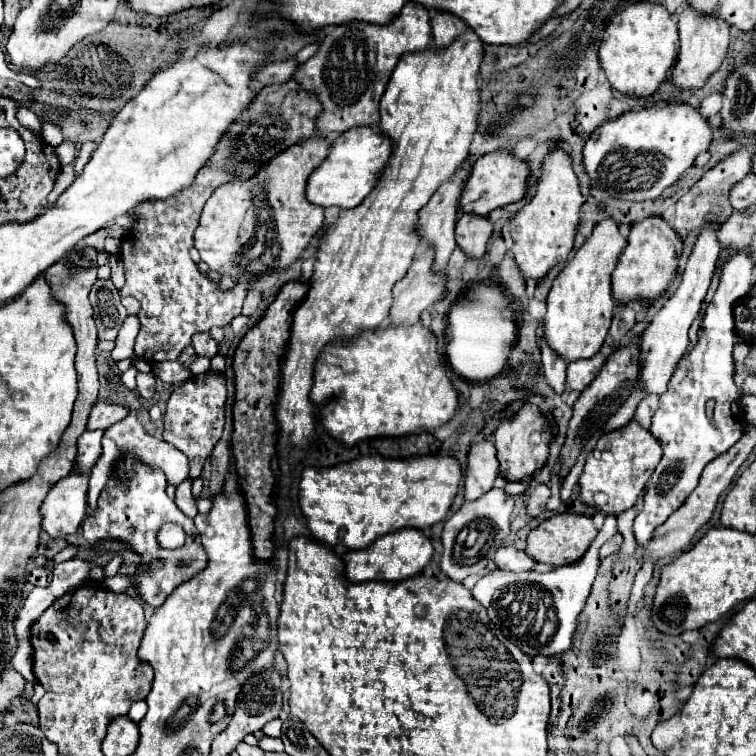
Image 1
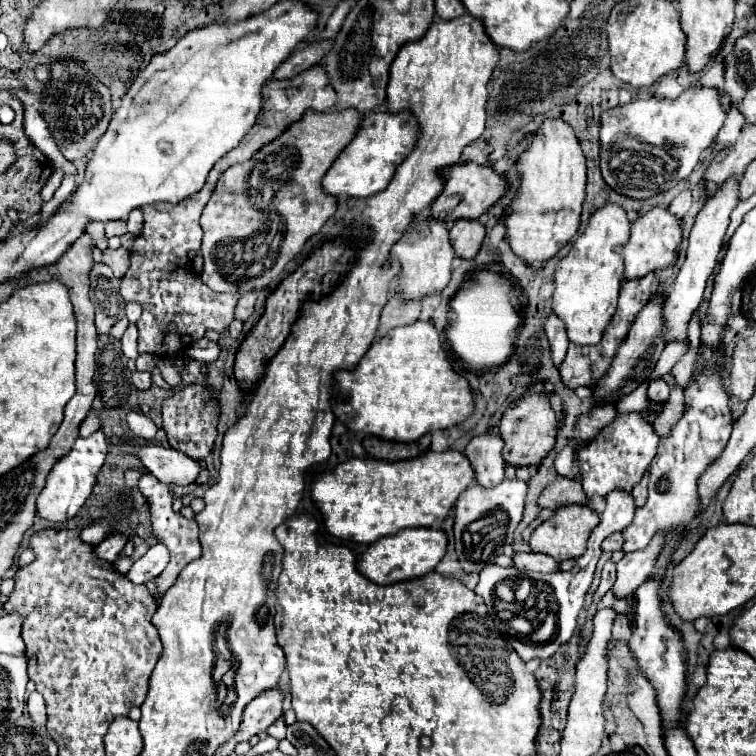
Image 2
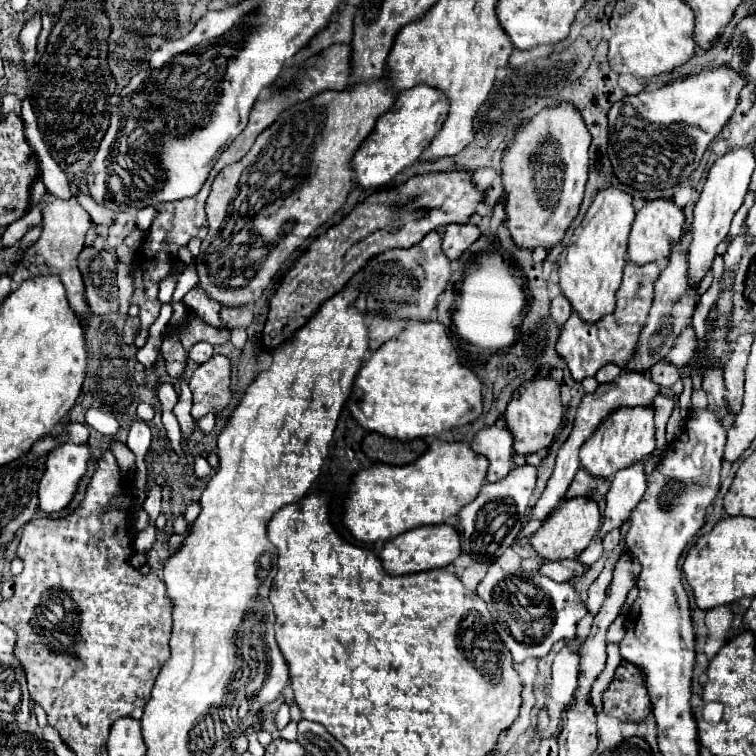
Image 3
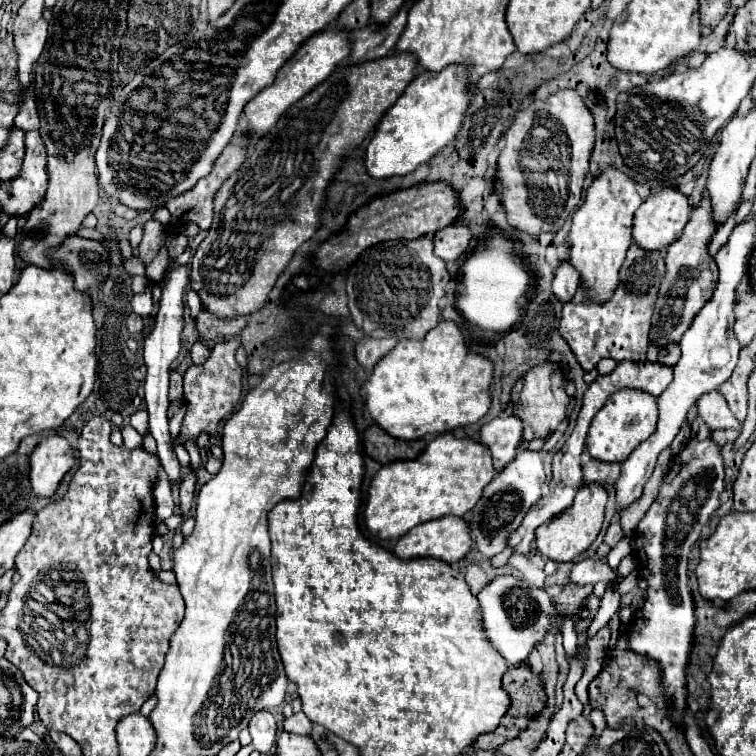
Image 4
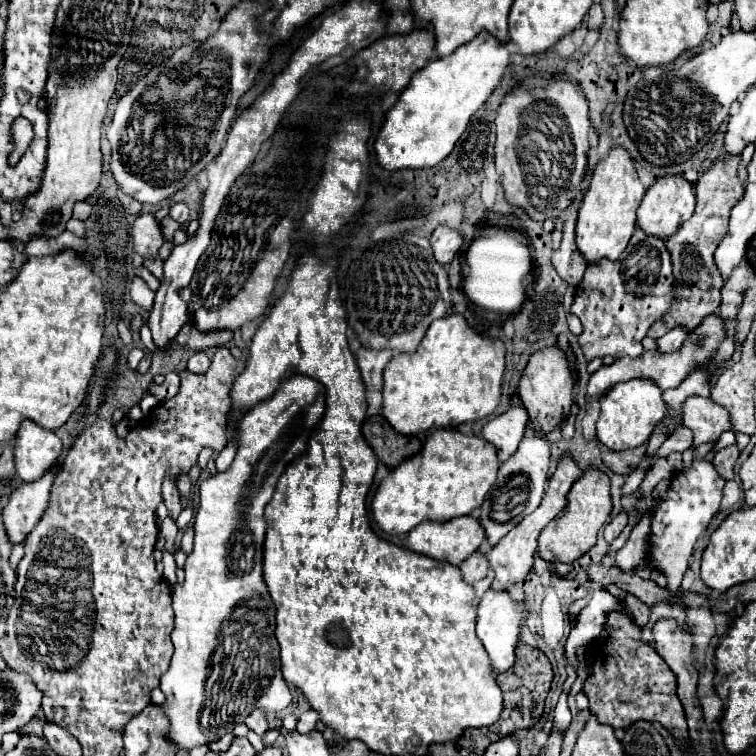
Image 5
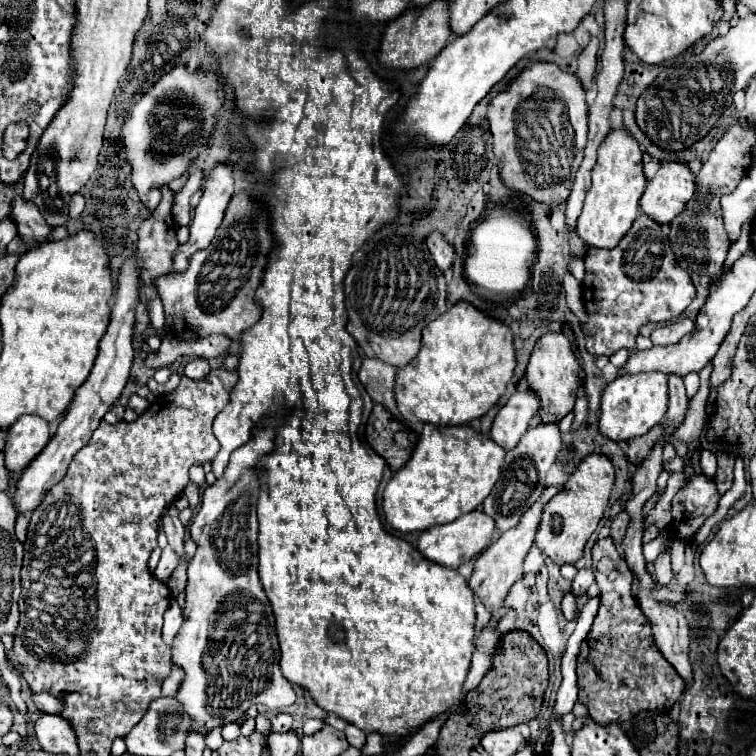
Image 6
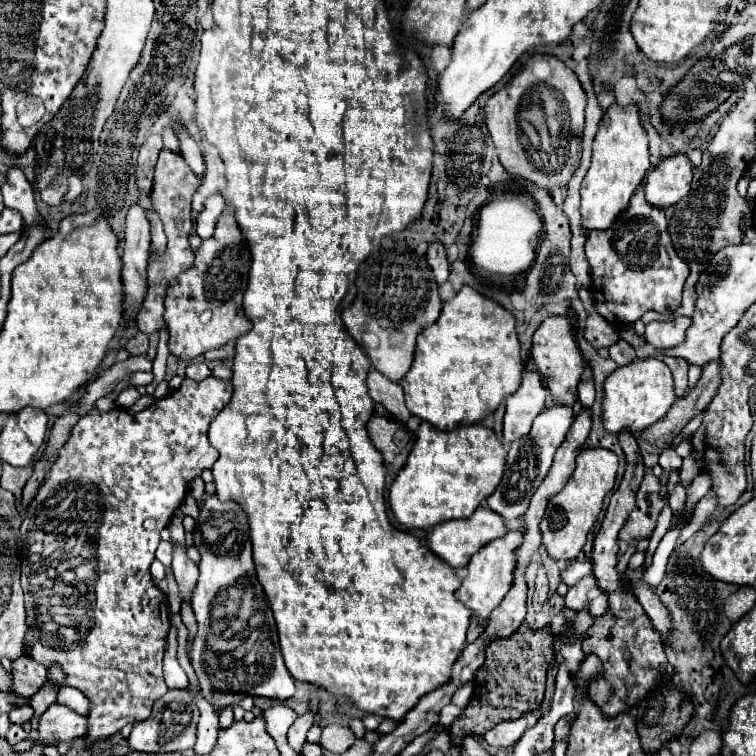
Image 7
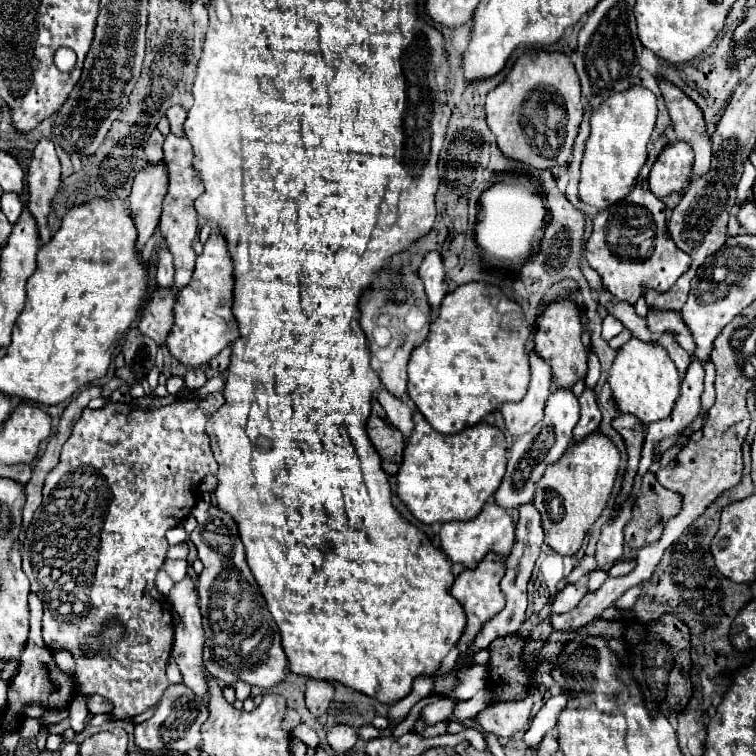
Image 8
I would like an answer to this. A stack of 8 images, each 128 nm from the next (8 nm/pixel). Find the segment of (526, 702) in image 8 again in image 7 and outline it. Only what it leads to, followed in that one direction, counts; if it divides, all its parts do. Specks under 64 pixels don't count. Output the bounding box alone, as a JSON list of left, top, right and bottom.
[482,718,526,748]

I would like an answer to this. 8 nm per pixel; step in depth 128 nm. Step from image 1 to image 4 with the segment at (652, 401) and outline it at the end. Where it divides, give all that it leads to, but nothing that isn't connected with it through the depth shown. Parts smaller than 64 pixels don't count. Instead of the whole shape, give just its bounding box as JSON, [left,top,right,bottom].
[658,344,680,366]

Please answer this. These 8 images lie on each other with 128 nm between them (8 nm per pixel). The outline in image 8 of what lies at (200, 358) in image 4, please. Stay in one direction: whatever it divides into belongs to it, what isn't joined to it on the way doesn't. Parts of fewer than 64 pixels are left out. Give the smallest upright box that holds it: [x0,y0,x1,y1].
[184,368,206,390]

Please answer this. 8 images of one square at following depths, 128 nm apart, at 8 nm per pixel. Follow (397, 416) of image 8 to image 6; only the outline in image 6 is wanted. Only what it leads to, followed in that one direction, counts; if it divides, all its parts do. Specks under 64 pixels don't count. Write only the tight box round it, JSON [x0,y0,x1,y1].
[358,356,400,416]

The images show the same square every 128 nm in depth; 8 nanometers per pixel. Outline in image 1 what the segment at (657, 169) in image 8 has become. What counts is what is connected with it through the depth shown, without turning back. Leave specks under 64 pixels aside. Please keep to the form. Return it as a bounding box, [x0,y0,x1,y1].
[612,216,682,304]

